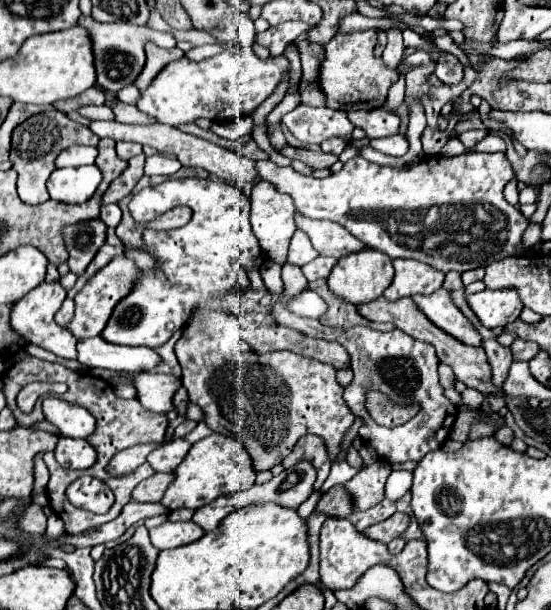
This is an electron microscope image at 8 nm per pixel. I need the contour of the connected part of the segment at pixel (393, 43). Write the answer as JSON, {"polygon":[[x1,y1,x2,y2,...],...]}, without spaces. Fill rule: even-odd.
{"polygon":[[389,28,387,30,387,46,383,52,383,62,389,68,397,68,401,58,403,58,403,38,401,38,401,30,397,28]]}

